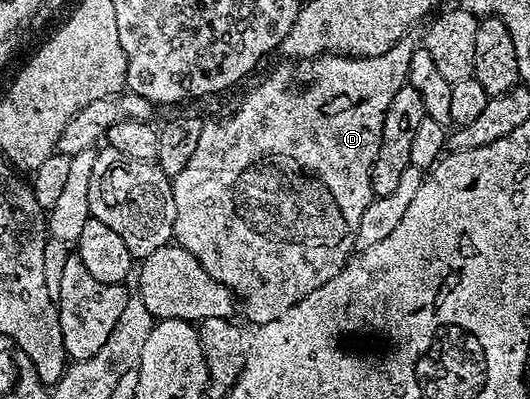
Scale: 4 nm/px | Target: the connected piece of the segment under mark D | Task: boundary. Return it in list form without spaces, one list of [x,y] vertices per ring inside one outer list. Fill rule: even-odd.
[[[406,38],[400,40],[395,46],[391,46],[391,50],[387,50],[378,56],[338,56],[336,54],[326,54],[323,56],[312,56],[309,60],[293,60],[292,62],[281,62],[278,68],[273,68],[241,101],[237,104],[237,109],[230,116],[225,116],[222,120],[205,120],[203,126],[203,134],[199,134],[199,143],[195,146],[195,154],[191,154],[191,162],[187,162],[187,166],[183,166],[183,170],[179,170],[177,176],[172,177],[173,193],[175,194],[175,226],[173,234],[176,243],[192,253],[194,257],[209,274],[221,284],[228,285],[232,288],[238,297],[245,299],[245,304],[249,307],[249,316],[254,320],[254,325],[260,326],[271,322],[275,318],[279,318],[279,314],[283,314],[287,310],[291,310],[291,306],[295,306],[306,296],[311,294],[311,290],[315,290],[319,286],[323,286],[323,282],[331,282],[331,278],[335,278],[335,274],[339,274],[339,270],[345,268],[345,263],[349,261],[350,256],[354,255],[357,248],[357,231],[359,230],[359,222],[363,219],[363,210],[367,210],[367,206],[375,197],[373,195],[373,163],[379,154],[379,146],[383,138],[383,118],[387,114],[387,106],[391,106],[391,98],[395,98],[396,92],[407,83],[409,79],[409,63],[411,62],[411,54],[415,47],[414,41]]]

